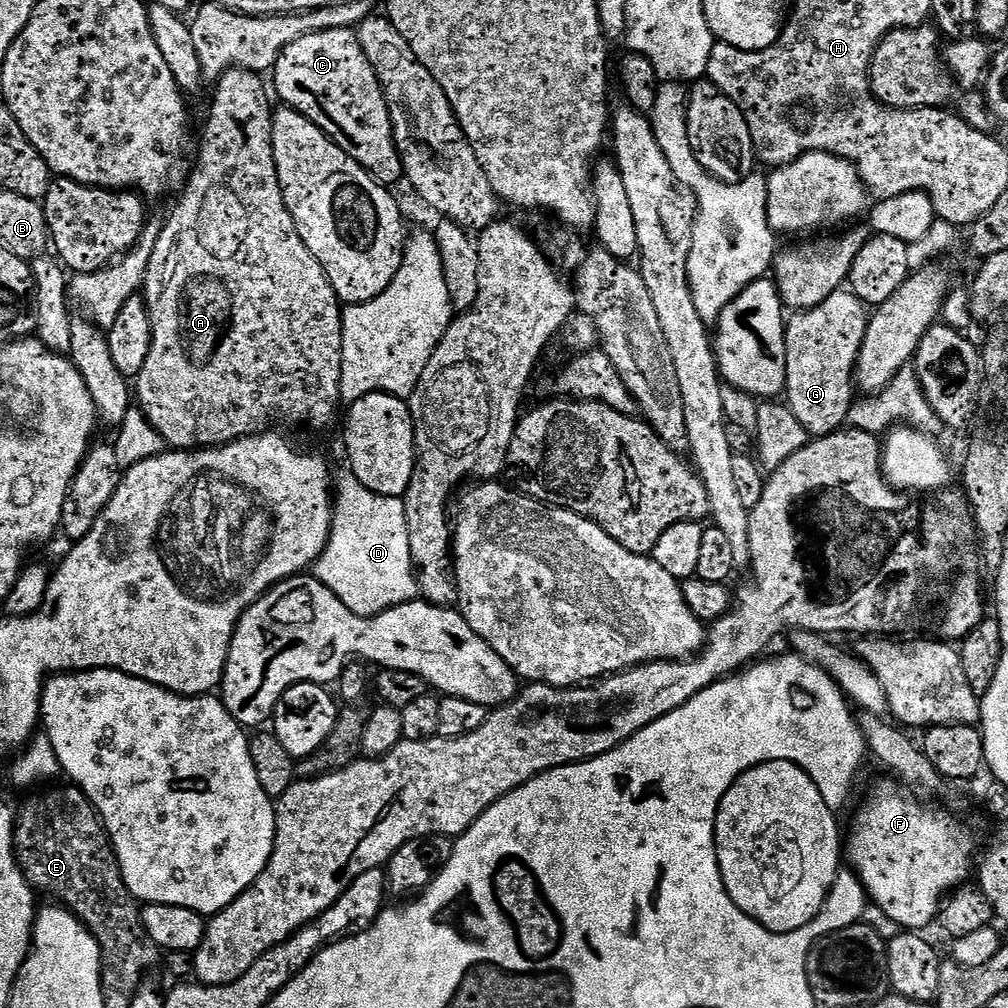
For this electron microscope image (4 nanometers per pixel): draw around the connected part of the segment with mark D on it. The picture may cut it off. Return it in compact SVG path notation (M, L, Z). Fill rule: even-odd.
M350 470L334 480L332 529L314 565L316 579L359 616L377 616L420 596L412 567L406 510L399 496L374 494Z

